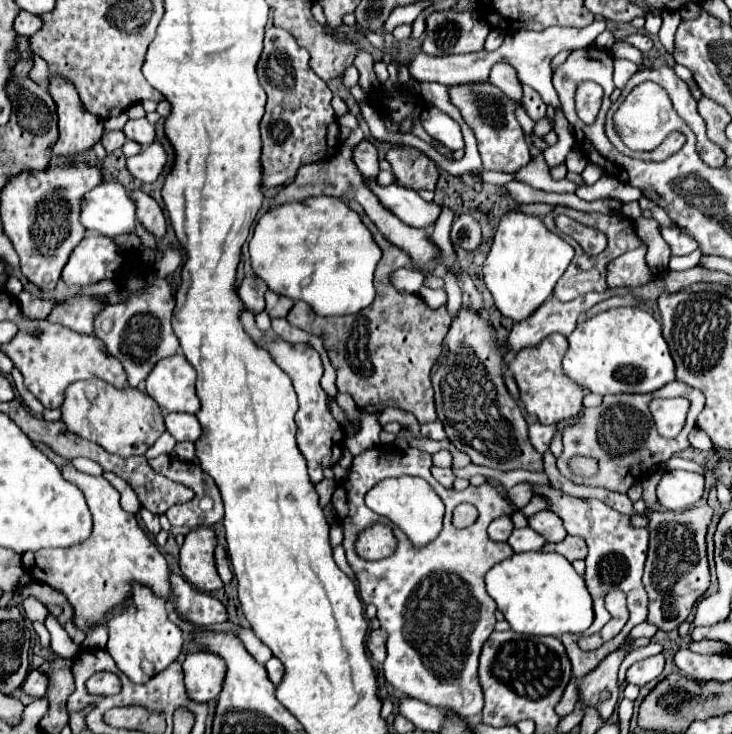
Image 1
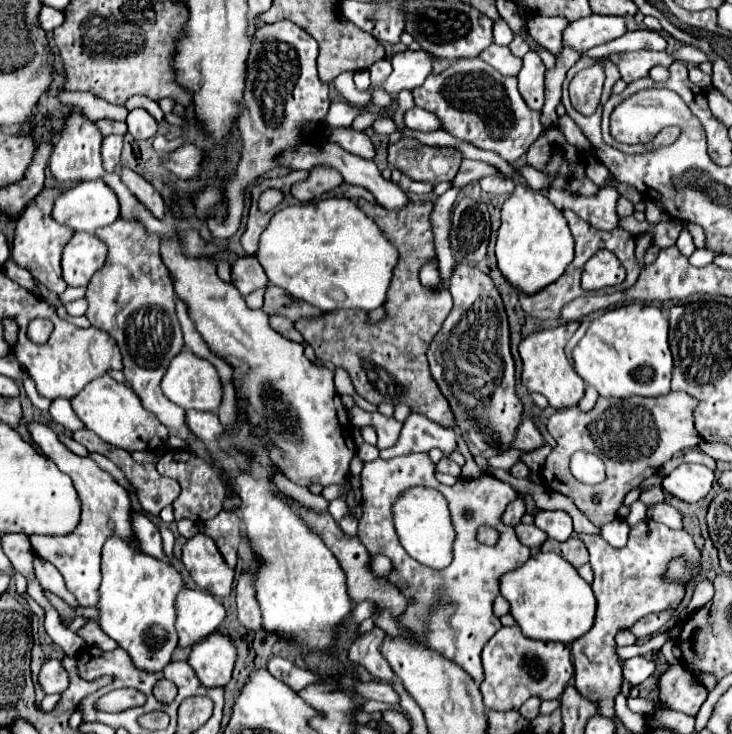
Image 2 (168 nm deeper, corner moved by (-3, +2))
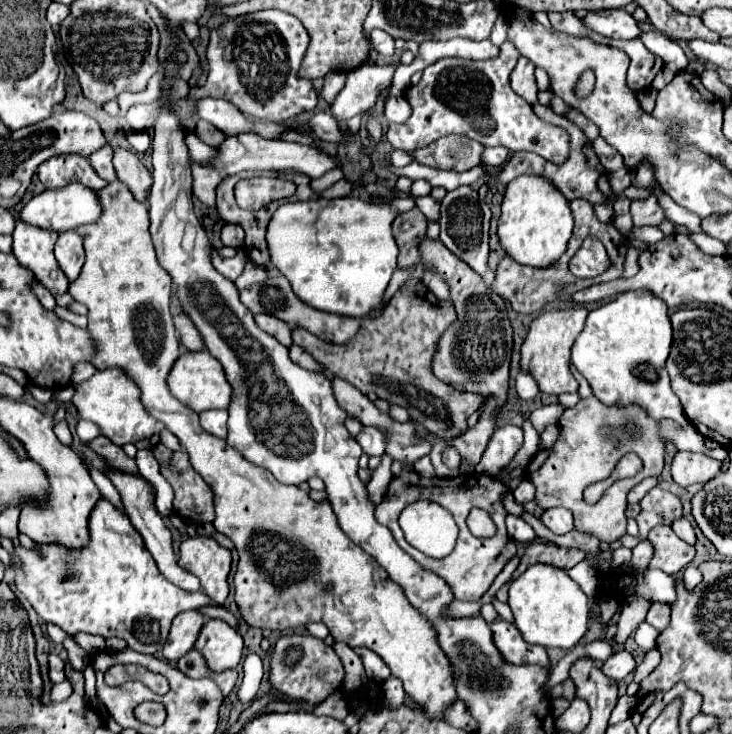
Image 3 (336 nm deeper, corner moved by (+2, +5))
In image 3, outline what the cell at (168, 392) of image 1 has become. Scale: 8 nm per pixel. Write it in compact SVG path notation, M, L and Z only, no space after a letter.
M183 353L171 373L169 373L169 389L171 393L193 411L209 411L209 409L227 409L231 403L231 385L225 377L221 363L209 353Z

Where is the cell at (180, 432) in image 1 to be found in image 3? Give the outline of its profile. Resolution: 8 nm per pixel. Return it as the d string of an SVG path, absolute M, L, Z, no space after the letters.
M221 409L205 411L199 415L199 421L207 433L217 435L221 439L227 437L227 411L221 411Z

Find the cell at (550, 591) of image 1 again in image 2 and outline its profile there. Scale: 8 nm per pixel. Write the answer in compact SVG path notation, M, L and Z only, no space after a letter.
M538 552L524 566L502 574L500 594L510 602L510 614L528 638L570 644L594 624L596 598L592 586L568 560L554 552Z

